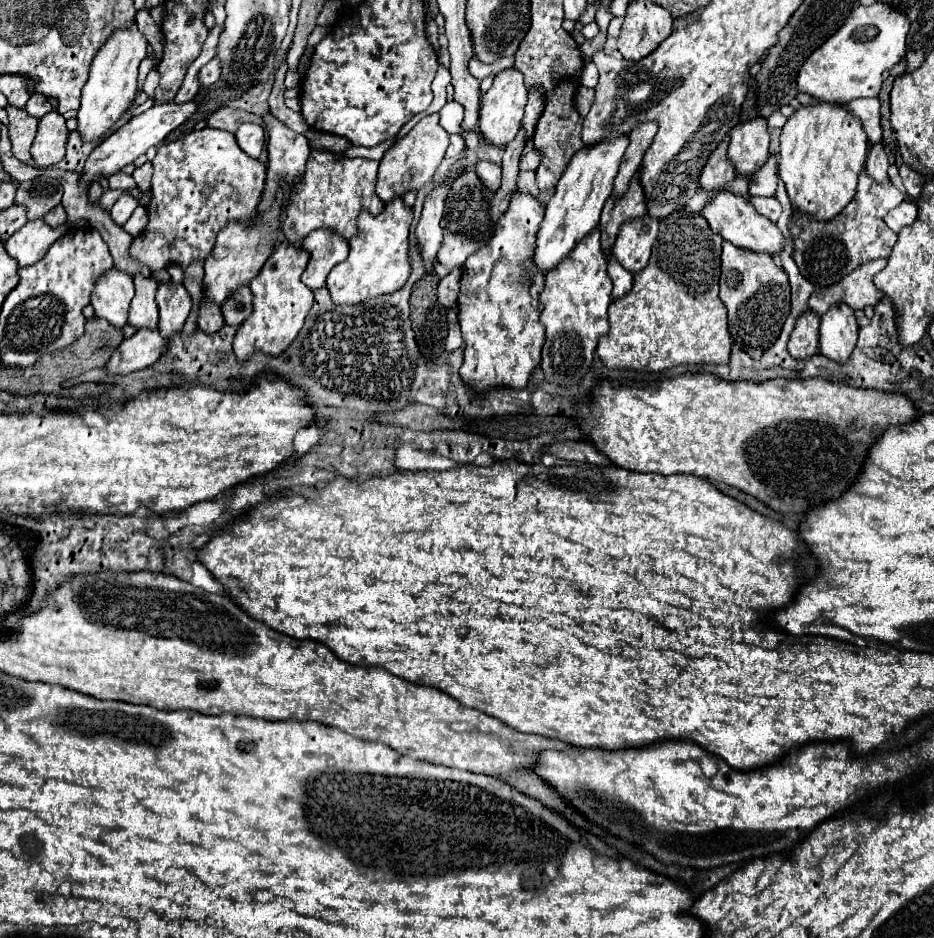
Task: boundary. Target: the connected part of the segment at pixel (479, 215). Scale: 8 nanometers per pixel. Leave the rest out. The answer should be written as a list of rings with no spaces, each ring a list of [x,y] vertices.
[[[520,129],[516,139],[512,139],[512,143],[508,143],[506,151],[504,151],[504,161],[502,161],[502,187],[492,193],[486,191],[486,187],[482,185],[482,181],[478,179],[476,171],[472,167],[466,167],[454,181],[450,187],[450,193],[446,197],[446,209],[444,209],[444,219],[440,221],[440,227],[444,231],[444,239],[442,239],[442,247],[436,255],[436,263],[434,263],[434,271],[436,275],[442,279],[444,275],[448,275],[454,267],[462,267],[466,257],[472,255],[474,251],[478,251],[480,247],[484,247],[496,229],[496,221],[502,217],[502,213],[508,207],[510,195],[516,189],[516,177],[518,177],[518,163],[520,163],[520,155],[524,151],[526,145],[526,131]]]

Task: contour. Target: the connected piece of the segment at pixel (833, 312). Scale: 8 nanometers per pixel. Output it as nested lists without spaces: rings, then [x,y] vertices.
[[[846,303],[830,307],[820,317],[820,353],[832,361],[846,363],[856,347],[858,323],[854,309]]]

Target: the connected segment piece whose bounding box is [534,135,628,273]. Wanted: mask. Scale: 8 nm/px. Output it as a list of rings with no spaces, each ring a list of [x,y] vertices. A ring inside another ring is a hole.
[[[622,135],[620,139],[608,139],[608,143],[596,143],[596,147],[584,147],[570,159],[564,175],[556,183],[552,199],[546,205],[546,215],[538,231],[534,263],[544,273],[556,267],[574,249],[574,245],[584,239],[584,235],[598,227],[600,211],[612,193],[612,179],[616,177],[626,147],[628,135]]]

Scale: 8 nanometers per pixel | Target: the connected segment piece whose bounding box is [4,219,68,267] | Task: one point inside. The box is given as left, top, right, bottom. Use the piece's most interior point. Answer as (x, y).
(27, 245)

